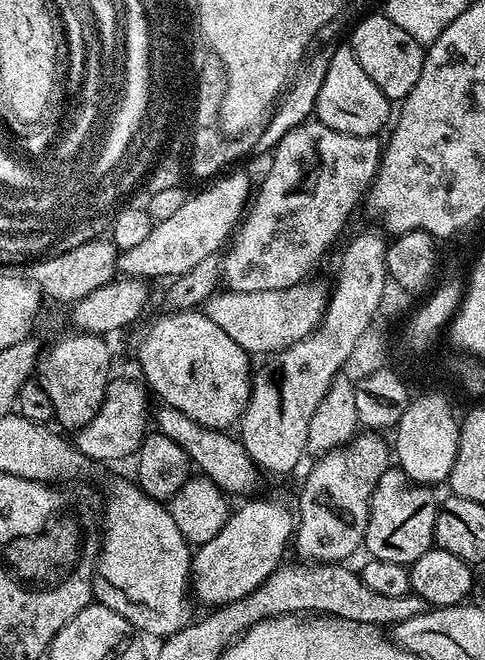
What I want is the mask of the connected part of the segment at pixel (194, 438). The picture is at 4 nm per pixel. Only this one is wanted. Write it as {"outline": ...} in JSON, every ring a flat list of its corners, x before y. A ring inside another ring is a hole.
{"outline":[[160,406,157,412,155,409,154,428,155,431,166,434,166,438,174,438,174,442,178,442,182,450,186,450,188,459,193,465,208,479,213,480,221,492,229,497,240,496,239,498,248,498,255,493,252,491,259,486,261,473,250,458,250,454,246,454,242,442,231,431,207,428,194,422,194,418,186,418,182,410,167,406]]}

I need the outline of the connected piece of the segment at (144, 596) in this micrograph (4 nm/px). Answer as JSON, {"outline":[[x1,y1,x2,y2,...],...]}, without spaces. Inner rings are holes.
{"outline":[[131,479,128,480,116,480,108,488,108,520,106,516,106,531,102,536,100,559,96,565,96,576,92,579,92,594,99,604,114,610,114,614,122,614,122,618,126,618,126,622,133,624,137,632,145,637,156,636,155,638,163,638,173,636,178,630,185,628,193,619,192,608,188,605,188,600,190,601,190,573,192,571,193,553,190,551,188,539,184,537,182,530,178,530,178,522,174,522,171,511,161,501,154,500,145,494,139,484]]}

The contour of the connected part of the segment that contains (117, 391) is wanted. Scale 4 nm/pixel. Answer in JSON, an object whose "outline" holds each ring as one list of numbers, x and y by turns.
{"outline":[[113,379,109,383,108,393,104,396,100,412,94,414,94,418,88,423,87,428,81,428,75,433,75,446,82,454,86,454,89,462,96,462,96,460,124,460,127,456,129,459,135,457,136,453,140,451,144,437,150,431,150,408,148,412,148,396,150,397,150,392,139,379,136,380]]}

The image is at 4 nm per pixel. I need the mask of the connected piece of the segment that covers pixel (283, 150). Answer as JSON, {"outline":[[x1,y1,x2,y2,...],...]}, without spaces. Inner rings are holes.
{"outline":[[305,122,299,124,290,134,286,134,276,143,276,147,271,149,272,161,268,164,268,173,264,176,264,181,259,181,258,191,254,196,254,203,251,205,250,213,237,227,226,251,222,256,222,280,229,292,253,292,254,290,282,290,309,279,308,271,323,258,328,252,328,247,340,236,340,231,348,224,348,219,352,216,352,211,356,208,356,203,365,199,366,193,372,187,372,179,376,177,377,170,380,169,380,153,382,144,376,136,351,136,342,134,338,130,330,130,330,126,319,122]]}

